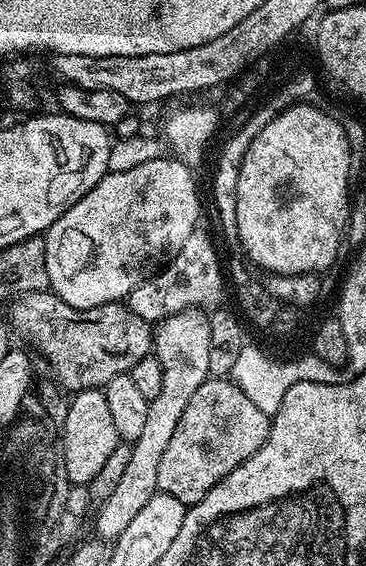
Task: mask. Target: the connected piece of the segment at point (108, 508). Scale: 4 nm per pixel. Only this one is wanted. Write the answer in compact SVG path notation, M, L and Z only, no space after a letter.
M184 310L170 318L156 323L153 330L152 353L163 368L163 388L159 388L159 396L149 402L147 421L137 442L132 443L131 460L116 485L115 492L107 500L96 507L96 537L102 540L115 540L135 520L135 515L147 505L153 494L158 493L159 460L163 460L163 451L171 441L175 432L175 424L179 424L179 416L183 416L183 408L195 396L195 392L210 377L209 361L211 360L211 328L208 317L199 310Z

